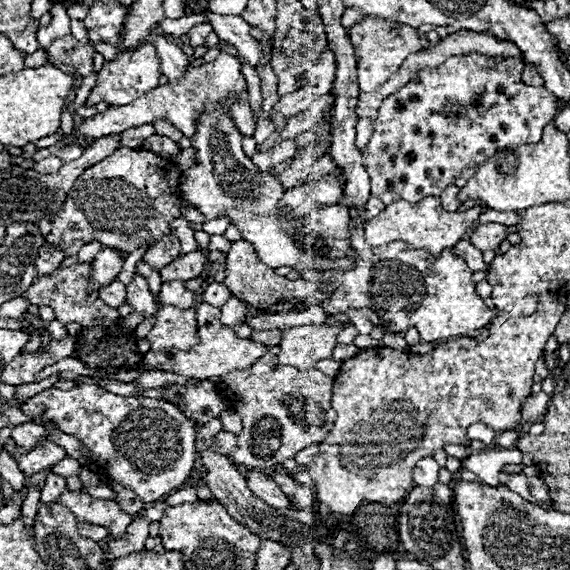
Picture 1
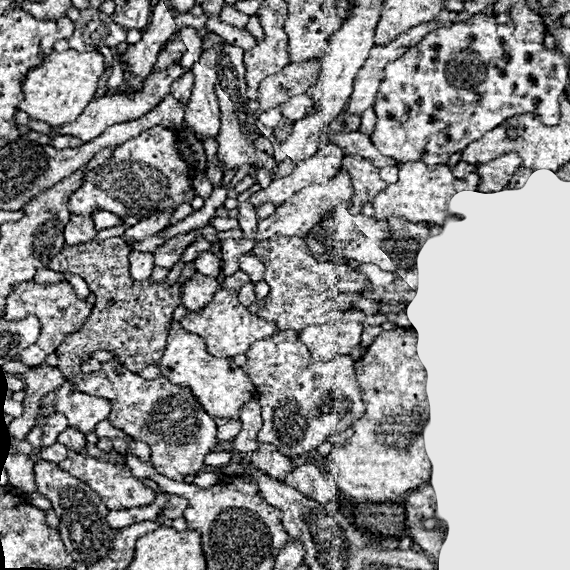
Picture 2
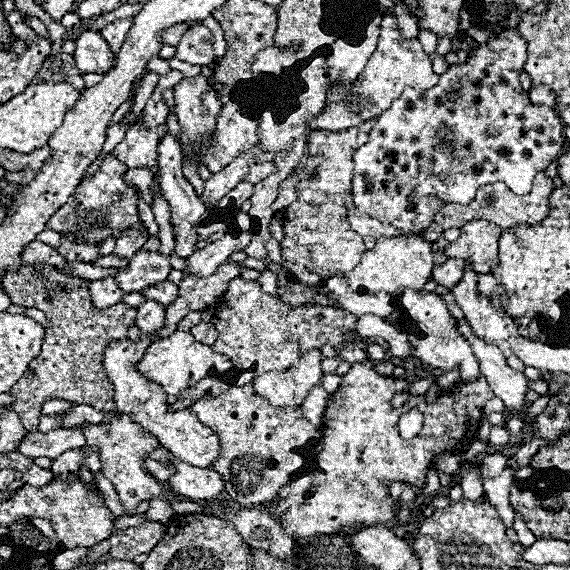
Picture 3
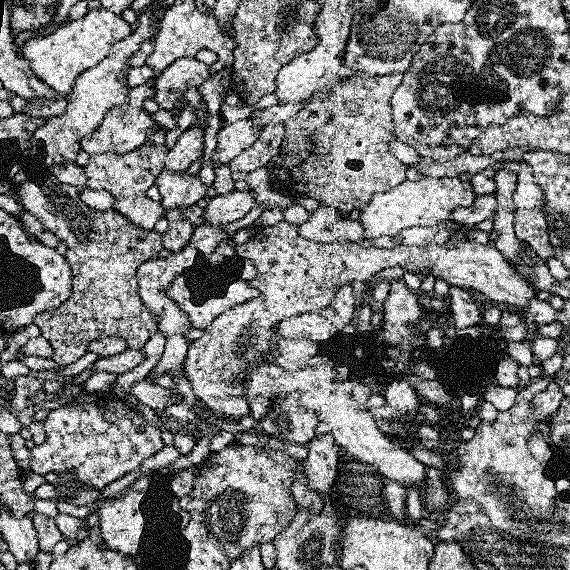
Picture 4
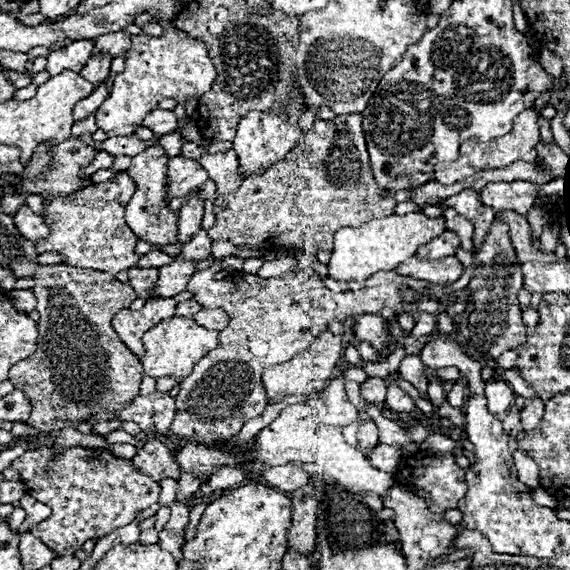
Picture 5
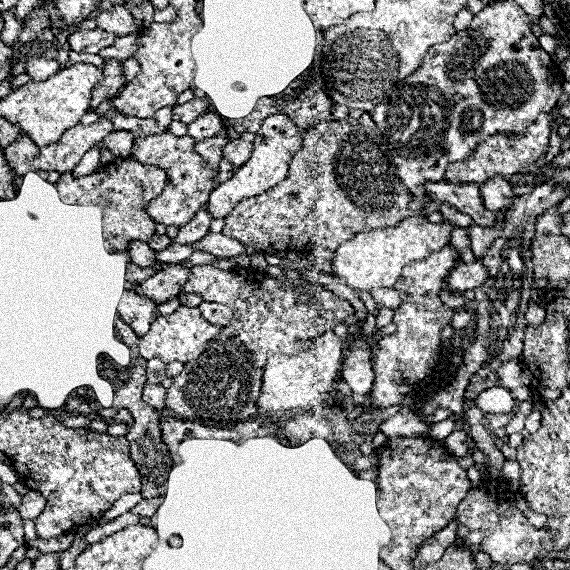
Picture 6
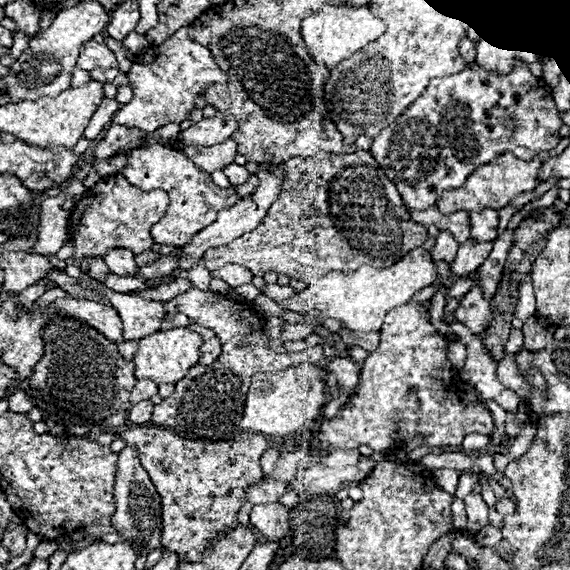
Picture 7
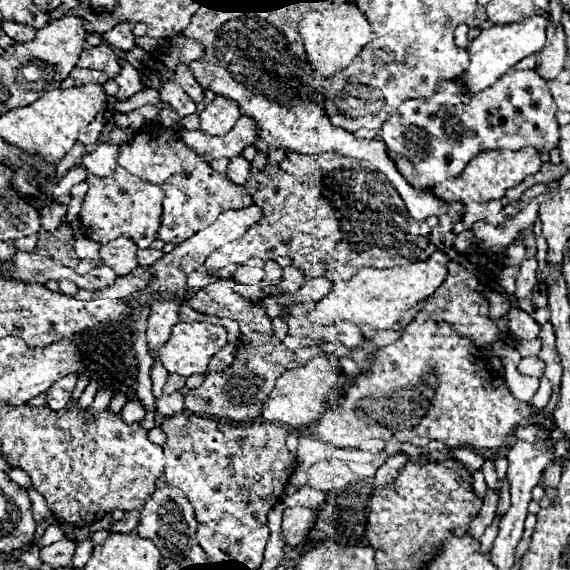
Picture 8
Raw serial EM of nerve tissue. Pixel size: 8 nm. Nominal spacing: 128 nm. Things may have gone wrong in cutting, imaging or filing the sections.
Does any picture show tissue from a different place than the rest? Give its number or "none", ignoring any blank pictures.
none

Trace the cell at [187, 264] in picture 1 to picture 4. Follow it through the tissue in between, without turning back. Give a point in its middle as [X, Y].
[104, 250]

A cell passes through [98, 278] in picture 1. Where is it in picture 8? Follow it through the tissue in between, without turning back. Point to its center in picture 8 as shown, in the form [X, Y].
[246, 133]

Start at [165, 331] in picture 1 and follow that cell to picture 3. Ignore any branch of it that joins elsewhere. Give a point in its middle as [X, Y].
[150, 317]

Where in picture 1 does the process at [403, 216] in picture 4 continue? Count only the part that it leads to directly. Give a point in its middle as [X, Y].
[425, 225]

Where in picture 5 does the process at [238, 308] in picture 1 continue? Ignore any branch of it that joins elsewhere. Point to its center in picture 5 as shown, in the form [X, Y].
[213, 319]

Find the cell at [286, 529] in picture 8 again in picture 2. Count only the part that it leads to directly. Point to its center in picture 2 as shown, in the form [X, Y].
[304, 401]

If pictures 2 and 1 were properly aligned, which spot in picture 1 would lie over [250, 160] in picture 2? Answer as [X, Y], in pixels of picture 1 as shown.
[222, 179]

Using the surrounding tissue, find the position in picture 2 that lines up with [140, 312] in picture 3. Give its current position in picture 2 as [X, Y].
[179, 274]

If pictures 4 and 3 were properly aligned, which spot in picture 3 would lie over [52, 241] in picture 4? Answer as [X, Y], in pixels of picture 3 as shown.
[17, 308]

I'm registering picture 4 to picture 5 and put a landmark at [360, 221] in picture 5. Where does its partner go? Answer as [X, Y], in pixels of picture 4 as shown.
[390, 185]

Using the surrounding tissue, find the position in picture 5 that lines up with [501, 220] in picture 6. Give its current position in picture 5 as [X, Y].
[488, 213]

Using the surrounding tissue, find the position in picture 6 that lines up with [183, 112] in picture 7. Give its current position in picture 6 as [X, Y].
[181, 91]

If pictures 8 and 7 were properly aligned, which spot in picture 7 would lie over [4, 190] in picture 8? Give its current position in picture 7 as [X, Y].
[2, 188]

